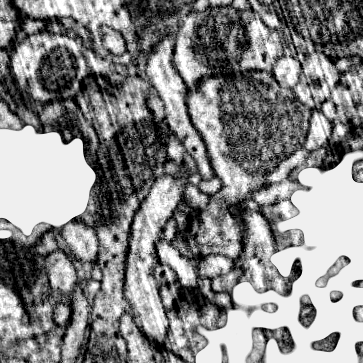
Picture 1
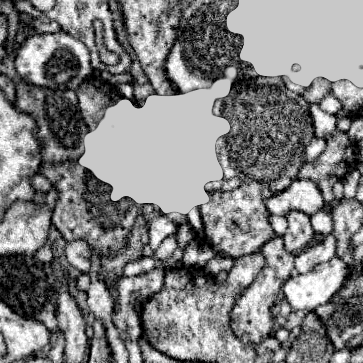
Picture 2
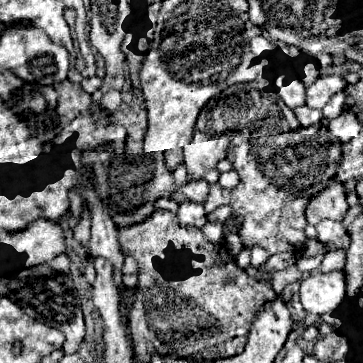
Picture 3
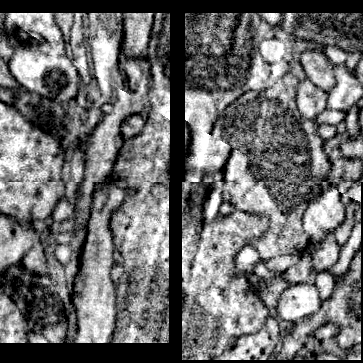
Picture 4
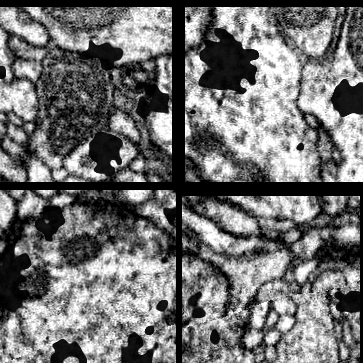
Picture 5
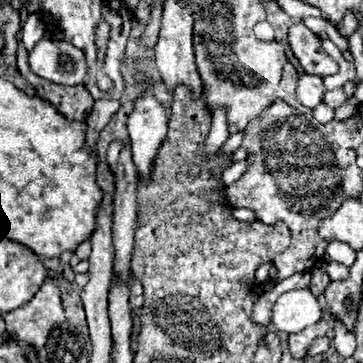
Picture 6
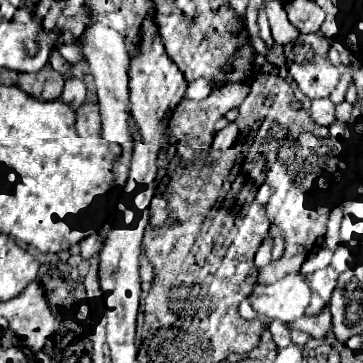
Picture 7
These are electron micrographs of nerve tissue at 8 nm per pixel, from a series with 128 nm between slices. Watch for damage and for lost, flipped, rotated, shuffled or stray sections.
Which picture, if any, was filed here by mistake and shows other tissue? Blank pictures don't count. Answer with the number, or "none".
5

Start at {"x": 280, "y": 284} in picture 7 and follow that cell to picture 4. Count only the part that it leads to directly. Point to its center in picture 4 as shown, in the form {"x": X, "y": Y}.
{"x": 301, "y": 300}

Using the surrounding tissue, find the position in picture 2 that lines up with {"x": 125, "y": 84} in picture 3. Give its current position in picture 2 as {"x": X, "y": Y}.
{"x": 145, "y": 84}

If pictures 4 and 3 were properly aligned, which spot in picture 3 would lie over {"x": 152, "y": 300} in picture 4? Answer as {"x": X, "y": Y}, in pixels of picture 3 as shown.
{"x": 174, "y": 313}

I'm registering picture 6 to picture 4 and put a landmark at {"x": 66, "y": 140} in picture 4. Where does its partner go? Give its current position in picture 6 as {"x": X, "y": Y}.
{"x": 84, "y": 133}

